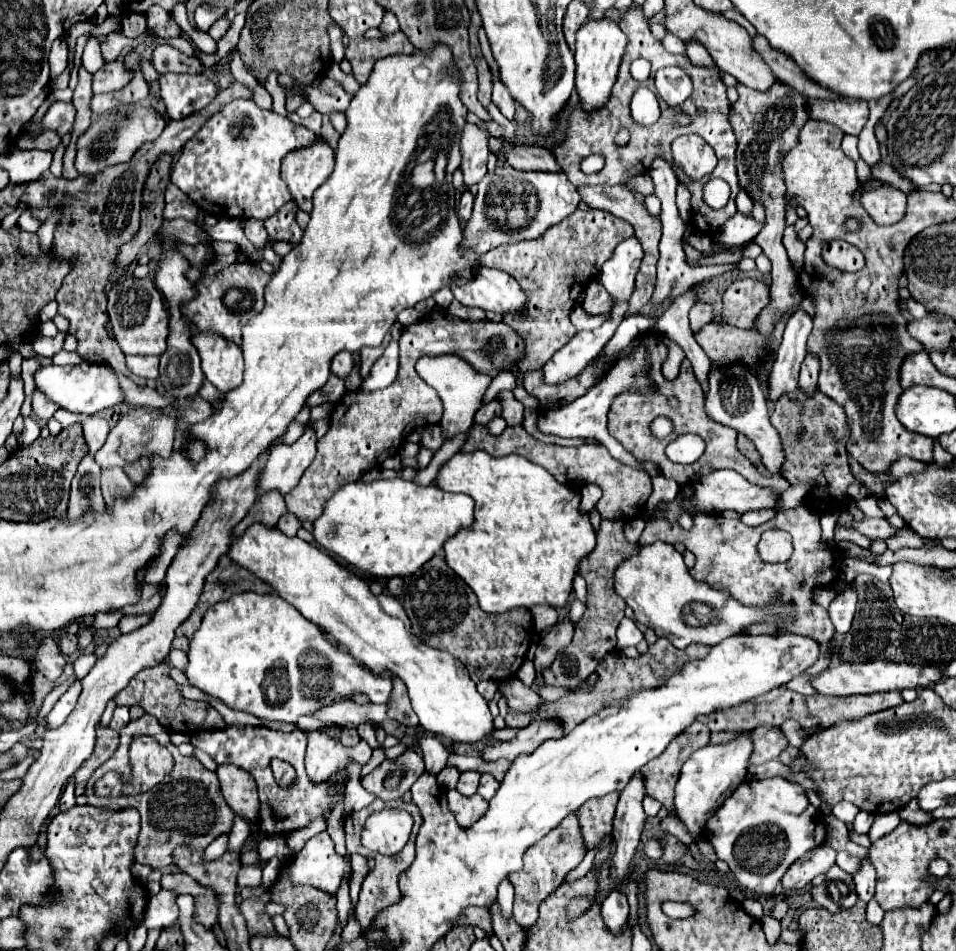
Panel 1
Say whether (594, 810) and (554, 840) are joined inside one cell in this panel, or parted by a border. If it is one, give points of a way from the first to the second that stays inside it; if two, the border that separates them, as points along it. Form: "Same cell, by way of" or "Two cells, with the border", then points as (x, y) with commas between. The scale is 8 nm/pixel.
Two cells, with the border (575, 814), (578, 817), (578, 826), (580, 827), (581, 835), (584, 839), (584, 844), (588, 851)

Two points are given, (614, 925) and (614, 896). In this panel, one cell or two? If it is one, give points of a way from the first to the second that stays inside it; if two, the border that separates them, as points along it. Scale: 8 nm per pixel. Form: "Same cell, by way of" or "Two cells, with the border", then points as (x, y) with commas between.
Same cell, by way of (614, 911)

